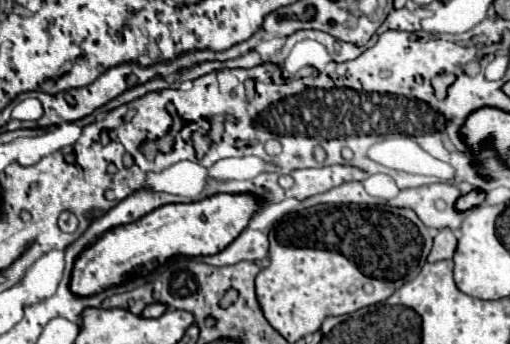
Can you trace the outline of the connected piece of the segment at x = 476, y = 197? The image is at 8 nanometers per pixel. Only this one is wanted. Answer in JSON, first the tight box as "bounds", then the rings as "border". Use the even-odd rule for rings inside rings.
{"bounds":[457,191,485,211],"border":[[[471,191],[469,195],[465,195],[463,199],[461,199],[461,205],[457,203],[457,207],[463,211],[463,207],[465,209],[471,209],[471,207],[477,207],[481,201],[485,199],[485,193],[481,193],[481,191]],[[469,203],[469,205],[467,205]]]}

